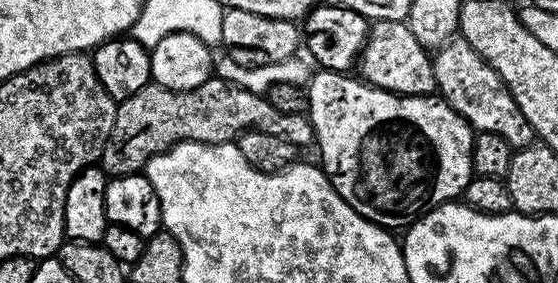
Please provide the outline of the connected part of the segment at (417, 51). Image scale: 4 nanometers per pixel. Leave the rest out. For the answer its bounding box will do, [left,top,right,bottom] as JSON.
[360,21,436,95]

